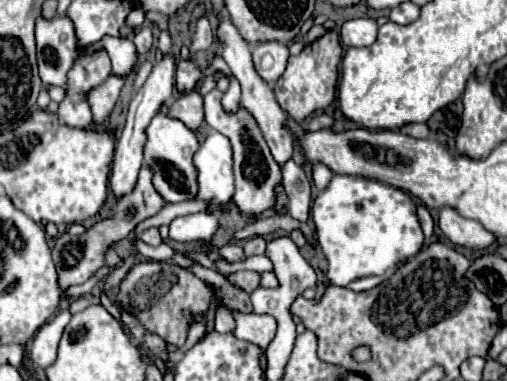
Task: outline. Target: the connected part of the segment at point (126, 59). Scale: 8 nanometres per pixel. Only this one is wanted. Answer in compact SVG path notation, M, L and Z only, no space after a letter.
M103 36L99 42L89 46L91 52L105 50L111 58L111 76L127 78L137 70L139 54L131 38L125 36Z

